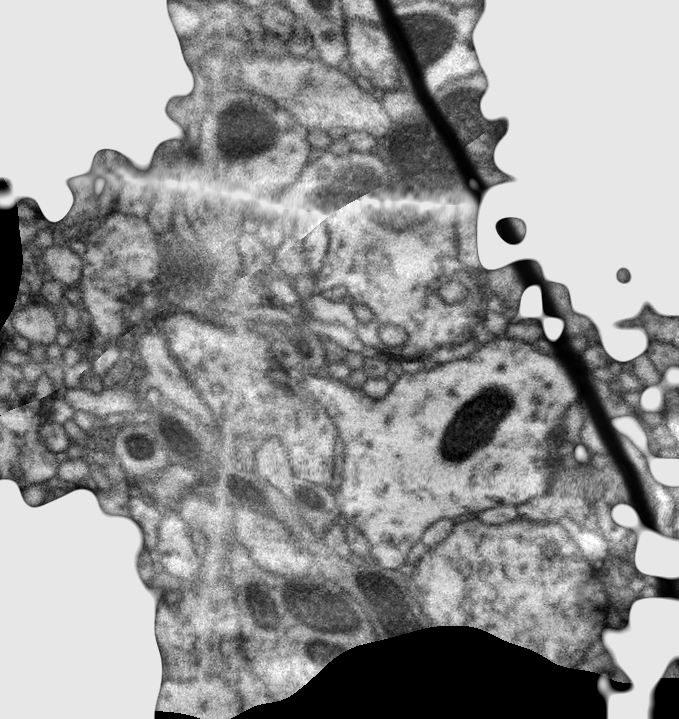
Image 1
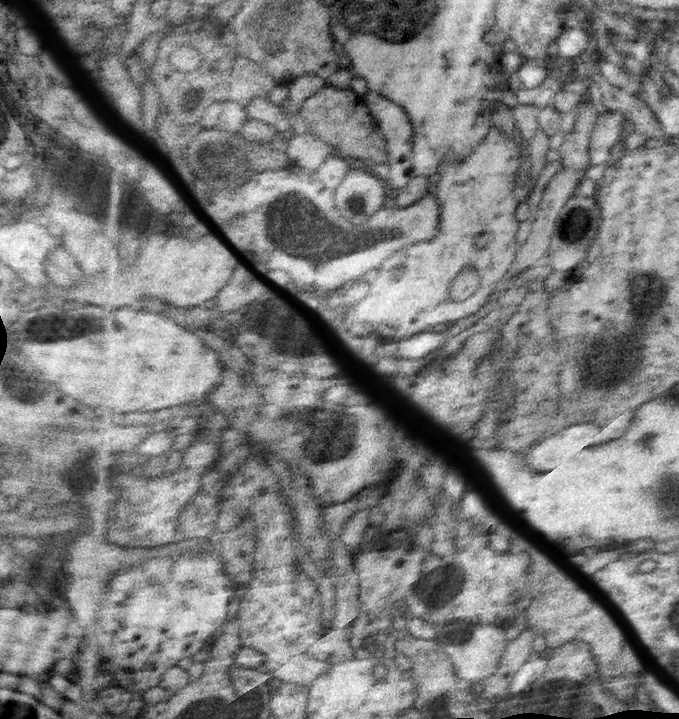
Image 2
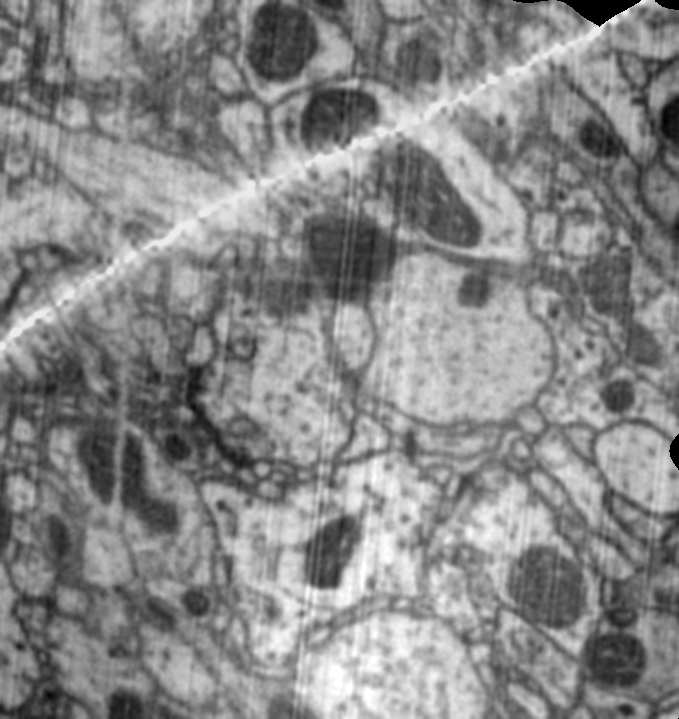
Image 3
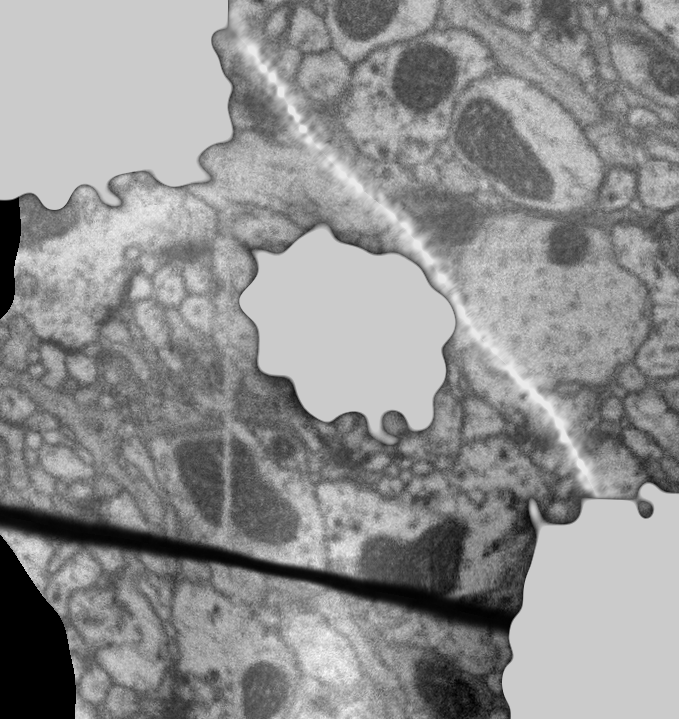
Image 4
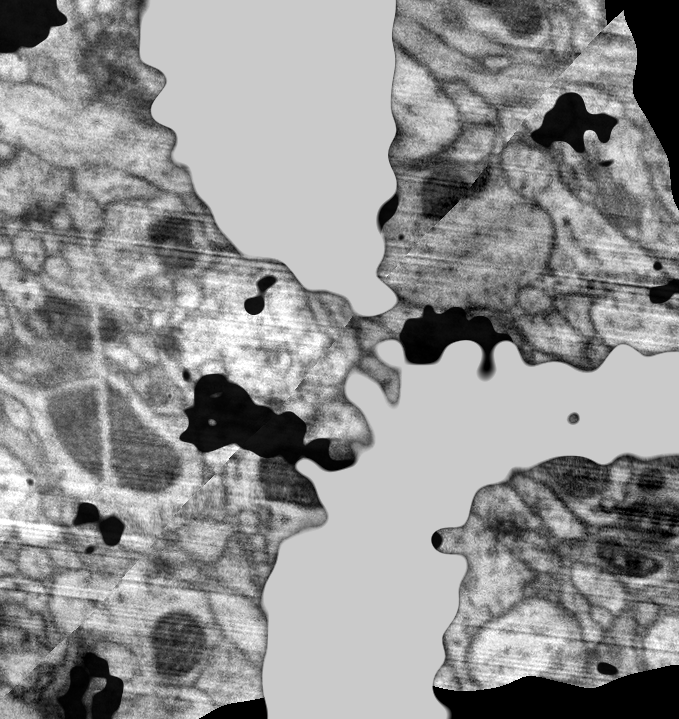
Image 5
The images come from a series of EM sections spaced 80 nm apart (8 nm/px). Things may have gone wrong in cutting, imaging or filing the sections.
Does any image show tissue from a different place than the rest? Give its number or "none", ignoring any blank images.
2

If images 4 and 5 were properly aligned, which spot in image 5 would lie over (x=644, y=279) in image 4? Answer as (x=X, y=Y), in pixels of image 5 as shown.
(x=536, y=201)

